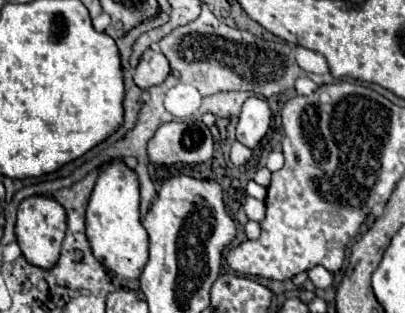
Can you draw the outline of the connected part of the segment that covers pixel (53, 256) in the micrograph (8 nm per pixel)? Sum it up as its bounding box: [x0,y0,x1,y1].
[16,196,66,268]

